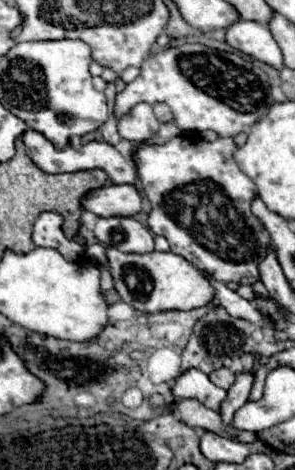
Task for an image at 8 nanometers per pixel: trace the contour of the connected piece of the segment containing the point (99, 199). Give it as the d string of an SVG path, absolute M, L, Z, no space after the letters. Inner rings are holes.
M121 184L121 186L105 186L91 190L81 200L83 210L89 210L97 216L133 216L141 210L141 194L135 186Z

